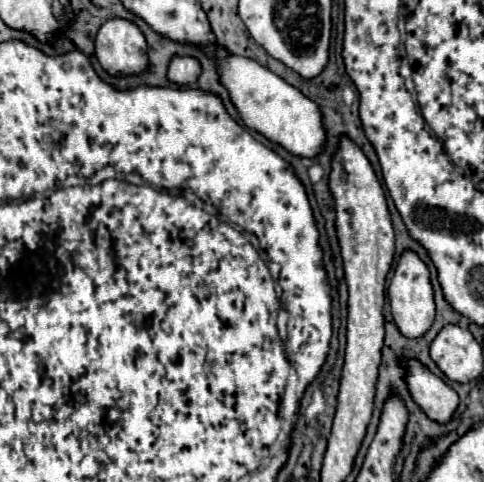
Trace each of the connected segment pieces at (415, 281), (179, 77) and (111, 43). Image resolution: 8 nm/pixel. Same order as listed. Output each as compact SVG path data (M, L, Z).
M406 250L400 256L388 288L388 300L392 308L392 318L398 330L402 332L402 336L420 338L432 328L434 316L436 316L436 304L434 304L434 288L430 282L430 270L414 250Z
M174 56L168 66L168 78L176 84L192 84L202 74L202 66L194 56Z
M124 18L106 20L96 36L96 56L102 68L116 74L136 74L146 70L146 38L142 30Z

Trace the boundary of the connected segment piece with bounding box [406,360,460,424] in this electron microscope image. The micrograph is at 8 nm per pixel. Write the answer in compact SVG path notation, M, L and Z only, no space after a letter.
M408 362L406 382L414 402L426 412L426 416L438 424L448 424L458 410L460 398L456 390L444 384L428 368L418 362Z

